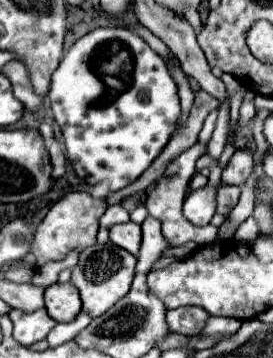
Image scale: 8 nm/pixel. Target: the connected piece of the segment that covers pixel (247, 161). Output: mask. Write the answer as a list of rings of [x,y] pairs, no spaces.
[[[236,149],[228,165],[222,171],[222,185],[244,185],[252,173],[252,151]]]

